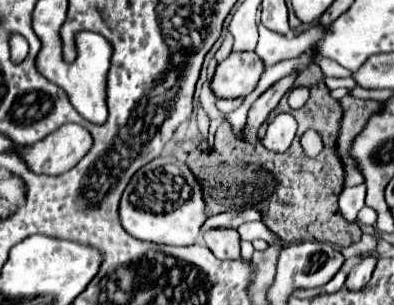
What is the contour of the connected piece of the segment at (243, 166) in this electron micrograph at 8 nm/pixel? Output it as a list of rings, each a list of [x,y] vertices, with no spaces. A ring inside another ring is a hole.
[[[317,64],[307,68],[295,84],[309,84],[311,96],[307,104],[299,110],[293,110],[287,104],[287,98],[279,102],[279,106],[271,112],[277,116],[279,112],[289,112],[295,116],[299,128],[291,148],[285,154],[271,152],[261,146],[261,142],[245,142],[243,130],[233,132],[229,120],[223,120],[215,134],[215,146],[211,152],[191,150],[187,156],[187,166],[201,182],[201,192],[205,200],[207,216],[221,212],[239,212],[243,208],[253,208],[263,214],[263,222],[277,232],[285,242],[303,242],[303,240],[319,240],[329,242],[333,246],[345,248],[355,244],[361,238],[361,230],[355,224],[349,224],[339,208],[337,198],[343,190],[343,166],[335,156],[335,132],[339,128],[339,104],[329,98],[329,90],[323,84],[323,72]],[[307,128],[313,128],[323,138],[323,152],[315,158],[309,158],[299,138]]]

